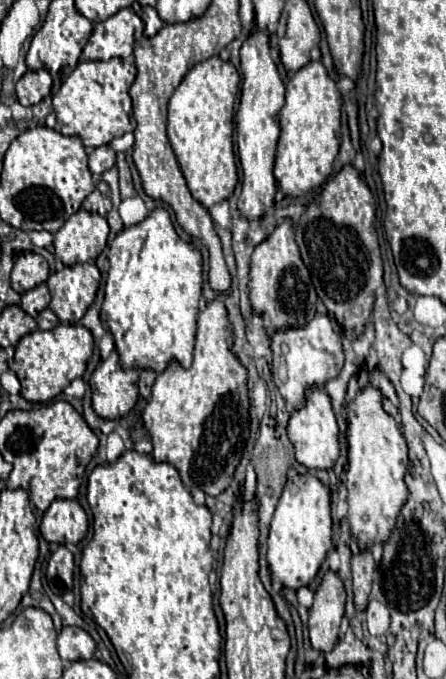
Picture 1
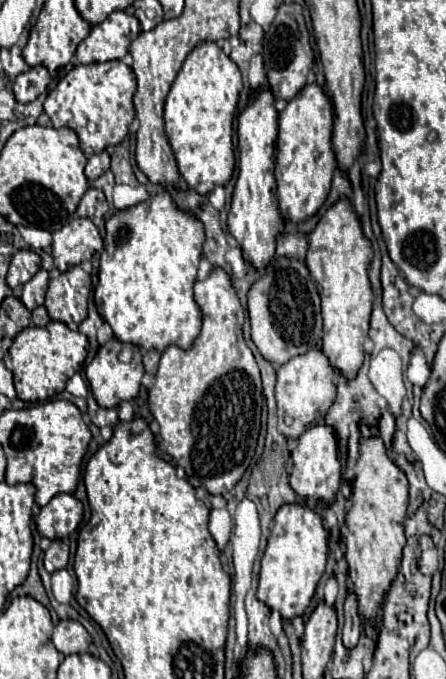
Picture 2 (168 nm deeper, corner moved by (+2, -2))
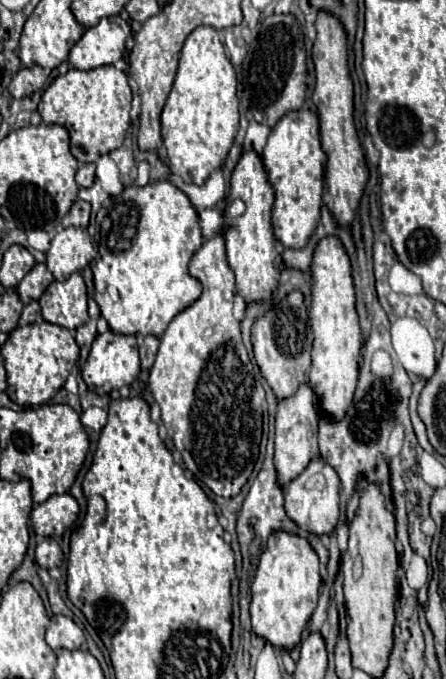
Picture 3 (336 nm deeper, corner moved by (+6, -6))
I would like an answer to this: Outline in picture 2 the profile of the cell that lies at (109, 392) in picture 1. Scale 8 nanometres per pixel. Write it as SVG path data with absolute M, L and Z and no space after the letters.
M115 337L109 339L105 345L99 347L97 355L93 357L93 361L85 367L85 375L89 379L89 385L91 385L91 391L93 391L93 397L95 401L101 405L101 407L117 407L121 401L131 401L137 393L139 393L139 387L141 387L141 377L143 377L143 363L141 363L141 353L139 353L139 347L131 345L131 351L133 351L133 359L129 363L121 363L117 359L117 353L123 349L123 343L117 341Z

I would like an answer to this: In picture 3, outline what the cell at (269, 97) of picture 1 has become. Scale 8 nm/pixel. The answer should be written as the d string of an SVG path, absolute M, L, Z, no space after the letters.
M249 147L243 149L237 165L231 177L231 193L229 199L243 199L247 205L247 211L237 217L237 219L227 219L225 223L225 243L227 243L227 261L231 271L235 273L237 281L237 291L243 295L243 299L249 301L259 301L269 297L277 289L279 281L279 267L275 265L277 251L275 251L275 235L273 235L273 225L271 225L271 209L275 201L275 191L269 183L269 175L265 171L261 155Z

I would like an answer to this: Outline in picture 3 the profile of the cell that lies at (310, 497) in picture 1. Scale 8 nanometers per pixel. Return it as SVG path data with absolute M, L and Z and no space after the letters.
M277 531L277 535L271 535L251 583L253 631L275 647L291 649L299 641L303 627L317 607L319 585L319 557L311 543L299 535L289 535L287 531Z

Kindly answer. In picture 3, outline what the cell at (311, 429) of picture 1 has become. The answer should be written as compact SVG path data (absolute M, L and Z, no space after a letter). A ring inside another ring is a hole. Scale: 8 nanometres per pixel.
M321 455L315 457L299 477L287 483L283 487L283 493L285 493L285 511L293 521L299 523L299 527L313 531L317 535L325 535L333 531L339 519L339 475L337 471L333 471L333 467L327 469L327 463L325 459L321 459ZM313 477L323 477L323 483L307 485Z

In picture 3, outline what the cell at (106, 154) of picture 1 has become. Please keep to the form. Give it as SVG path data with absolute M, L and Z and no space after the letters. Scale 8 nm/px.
M85 163L79 167L75 181L79 183L79 187L91 187L95 183L95 163Z

